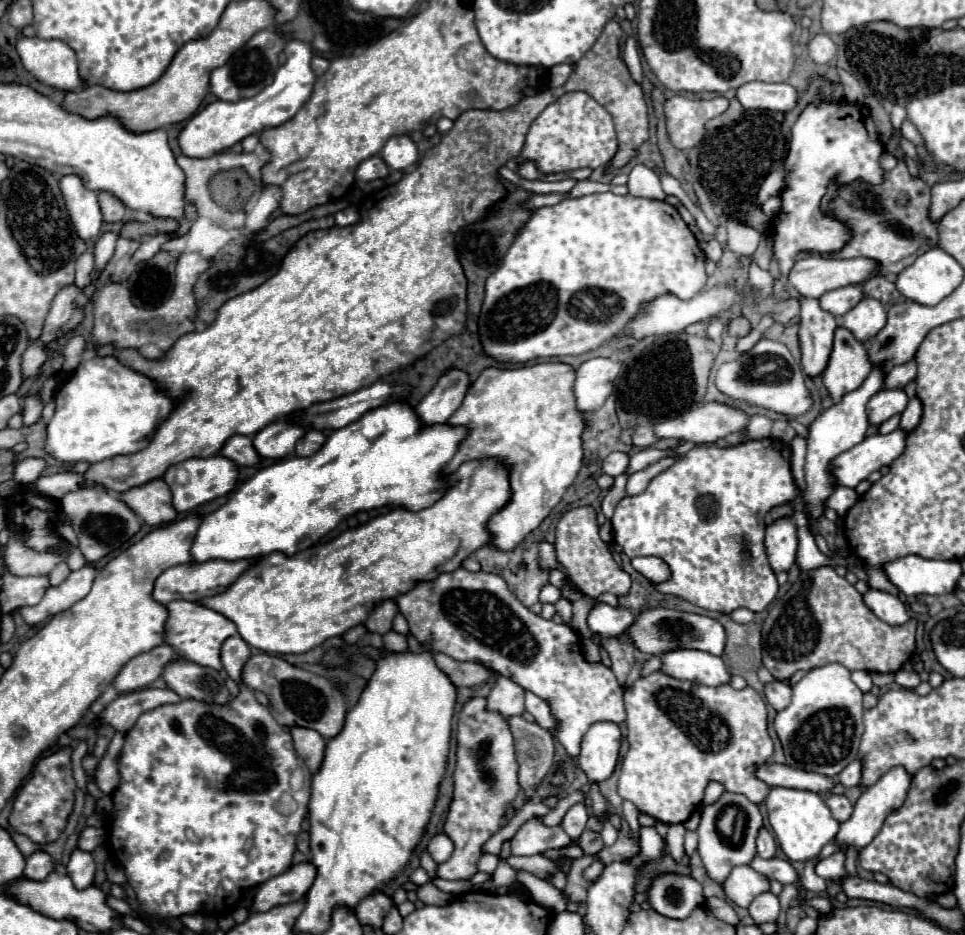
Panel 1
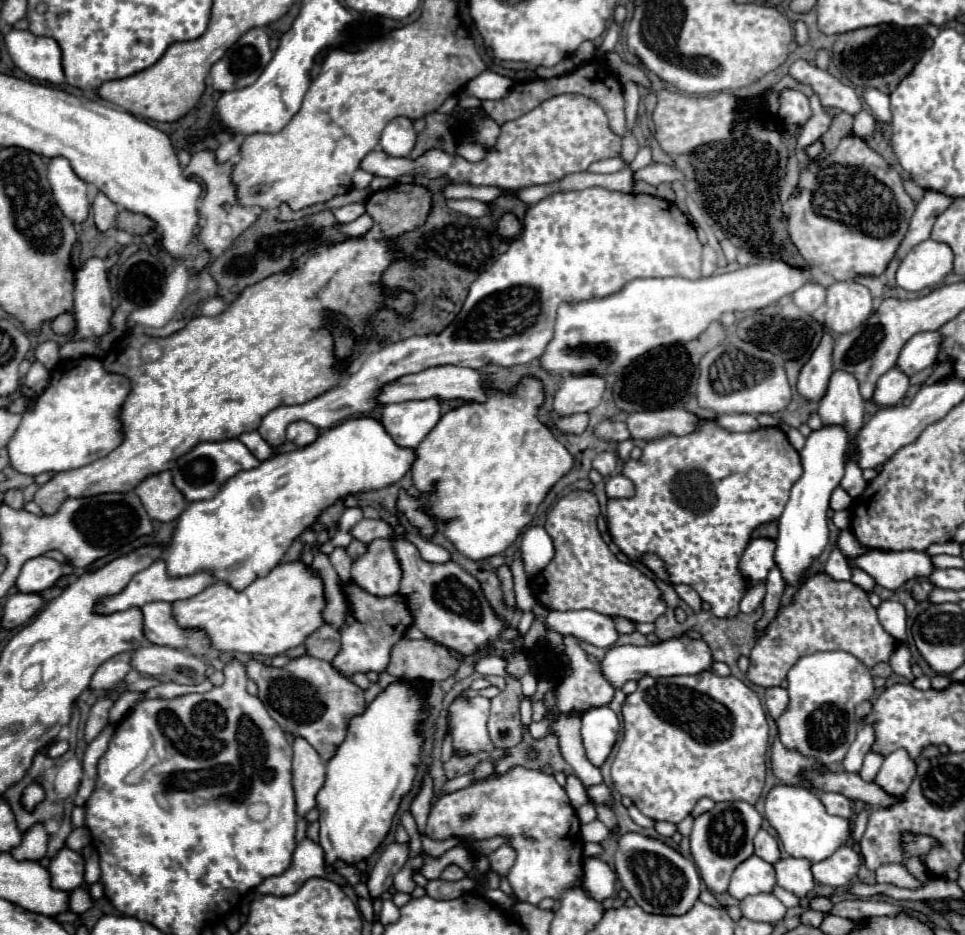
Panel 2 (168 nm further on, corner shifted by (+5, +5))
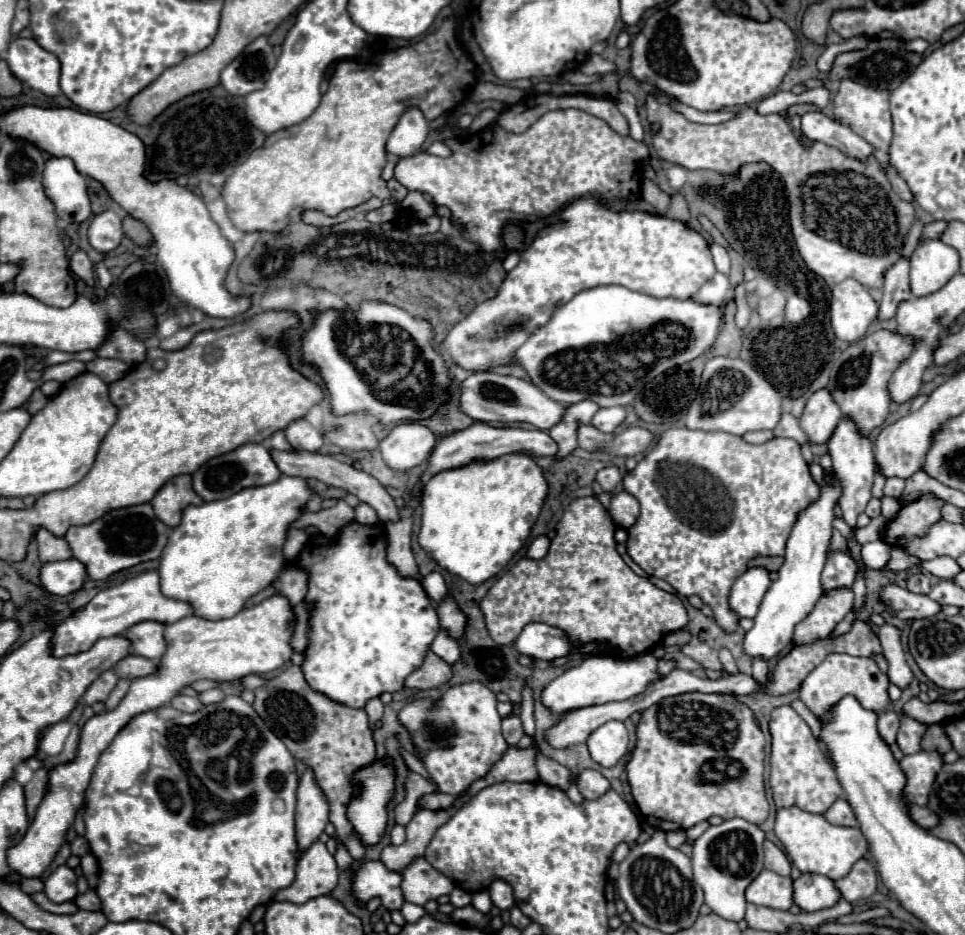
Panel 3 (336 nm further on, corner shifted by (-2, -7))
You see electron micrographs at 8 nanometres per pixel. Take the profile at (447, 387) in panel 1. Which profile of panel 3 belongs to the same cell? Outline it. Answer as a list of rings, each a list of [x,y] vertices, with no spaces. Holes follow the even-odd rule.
[[[419,421],[397,423],[389,435],[379,443],[379,451],[391,469],[409,471],[427,461],[437,445],[435,433]]]

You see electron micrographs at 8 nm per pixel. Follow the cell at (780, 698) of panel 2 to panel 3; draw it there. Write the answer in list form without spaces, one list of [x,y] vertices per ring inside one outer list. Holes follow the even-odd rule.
[[[781,705],[773,709],[771,721],[771,791],[777,809],[797,805],[799,809],[811,813],[825,813],[835,799],[843,795],[843,787],[837,781],[833,767],[825,761],[817,739],[813,737],[809,725],[799,717],[791,705]]]

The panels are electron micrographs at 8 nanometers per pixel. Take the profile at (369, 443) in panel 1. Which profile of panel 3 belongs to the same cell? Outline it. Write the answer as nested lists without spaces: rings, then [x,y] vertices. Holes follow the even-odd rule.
[[[281,475],[275,483],[247,487],[221,501],[209,501],[199,507],[189,505],[183,511],[181,525],[173,529],[165,551],[161,553],[161,591],[167,597],[191,603],[195,607],[195,615],[201,615],[205,619],[227,619],[237,615],[245,607],[247,599],[271,585],[287,567],[287,559],[283,557],[283,545],[287,541],[291,525],[305,513],[311,495],[313,489],[303,477]]]

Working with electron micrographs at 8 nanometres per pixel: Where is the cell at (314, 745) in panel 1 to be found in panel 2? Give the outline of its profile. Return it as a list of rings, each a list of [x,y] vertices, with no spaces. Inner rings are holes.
[[[294,739],[294,765],[292,765],[292,787],[296,793],[296,813],[306,817],[316,807],[316,795],[322,789],[326,777],[326,763],[320,759],[316,749],[306,739]]]

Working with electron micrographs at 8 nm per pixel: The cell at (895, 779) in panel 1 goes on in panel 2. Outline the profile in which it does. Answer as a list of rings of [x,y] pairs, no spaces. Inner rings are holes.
[[[898,749],[886,755],[874,783],[878,783],[890,795],[904,795],[914,779],[914,771],[916,771],[914,759],[908,755],[906,749]]]

